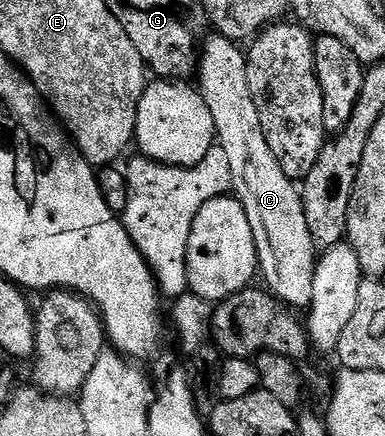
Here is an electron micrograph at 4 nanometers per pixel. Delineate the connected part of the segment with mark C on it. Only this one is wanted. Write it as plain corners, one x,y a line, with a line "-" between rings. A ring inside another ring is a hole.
214,33
212,37
206,37
200,47
195,74
201,77
201,99
211,112
211,120
215,120
216,145
221,146
227,155
233,181
232,193
251,223
260,277
265,277
264,285
278,302
289,308
308,307
319,254
311,240
311,232
307,232
301,191
298,183
279,168
279,160
275,160
271,147
267,145
267,136
263,136
259,108
255,108
247,84
246,51
222,34

